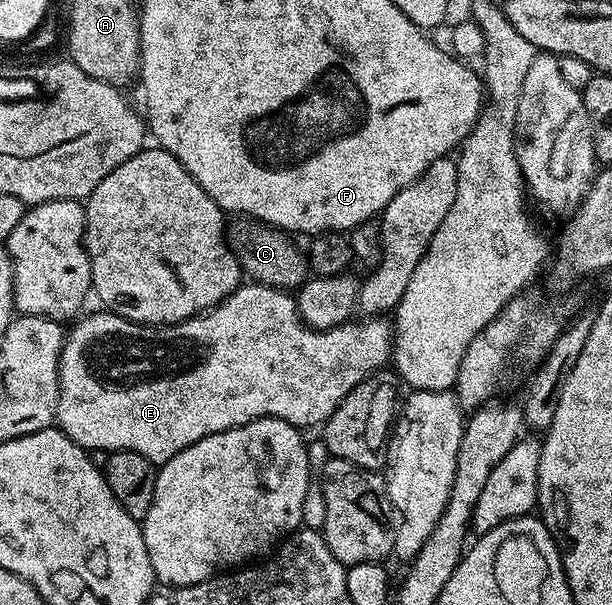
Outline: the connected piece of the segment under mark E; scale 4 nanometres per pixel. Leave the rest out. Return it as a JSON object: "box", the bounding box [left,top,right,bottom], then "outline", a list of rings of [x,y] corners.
{"box":[56,282,395,466],"outline":[[[256,282],[242,283],[241,287],[235,289],[222,304],[178,324],[164,326],[137,324],[134,320],[124,320],[123,317],[116,316],[114,312],[100,311],[93,312],[90,316],[82,315],[76,321],[78,324],[73,329],[71,327],[68,329],[65,344],[61,348],[61,361],[57,364],[59,402],[57,403],[56,427],[65,432],[67,438],[75,441],[80,448],[88,450],[98,447],[108,452],[138,452],[143,454],[143,458],[147,458],[152,464],[158,466],[166,464],[168,460],[175,458],[175,454],[187,450],[187,446],[191,446],[211,434],[219,434],[228,428],[238,428],[244,424],[250,424],[253,420],[262,420],[268,416],[276,420],[285,420],[292,428],[298,430],[313,428],[316,424],[317,427],[324,425],[339,406],[339,402],[343,402],[343,398],[347,398],[347,394],[351,394],[351,390],[355,390],[355,386],[359,386],[359,382],[363,382],[374,372],[382,371],[390,363],[395,349],[395,329],[388,319],[361,318],[356,322],[346,322],[337,328],[328,328],[320,332],[309,328],[301,321],[297,301],[286,289],[272,288]]]}

